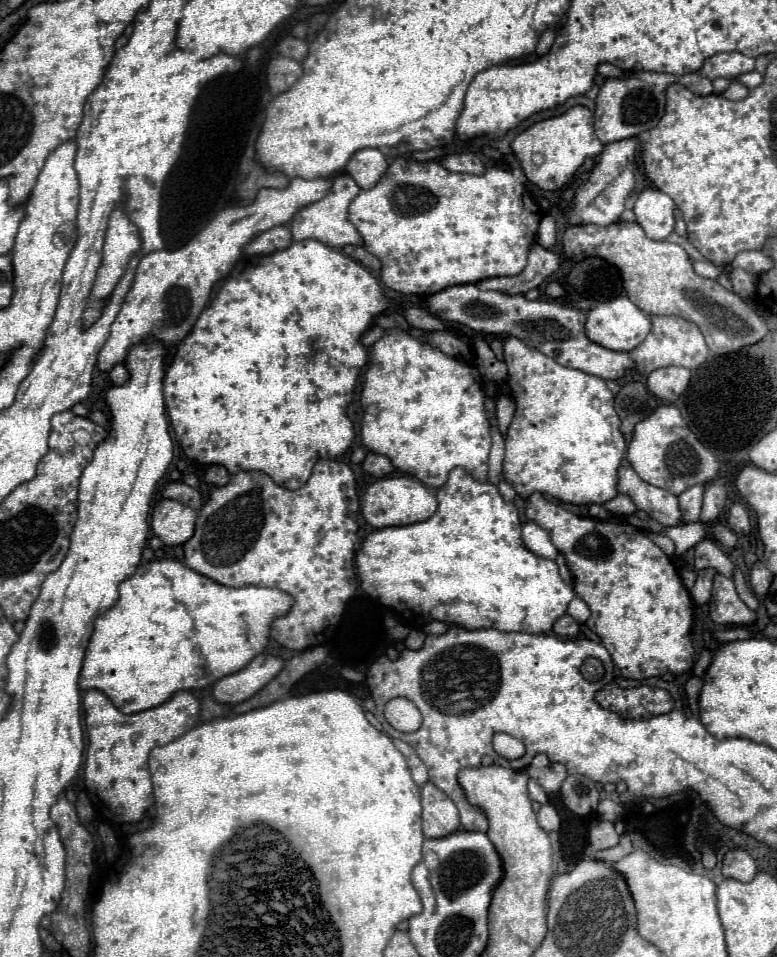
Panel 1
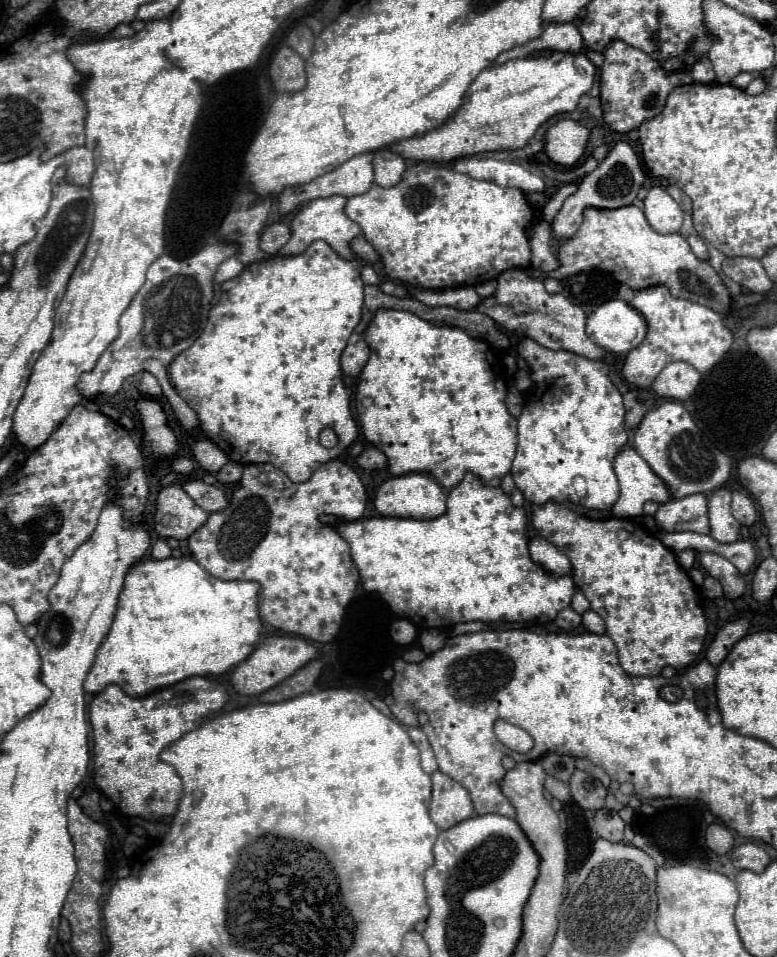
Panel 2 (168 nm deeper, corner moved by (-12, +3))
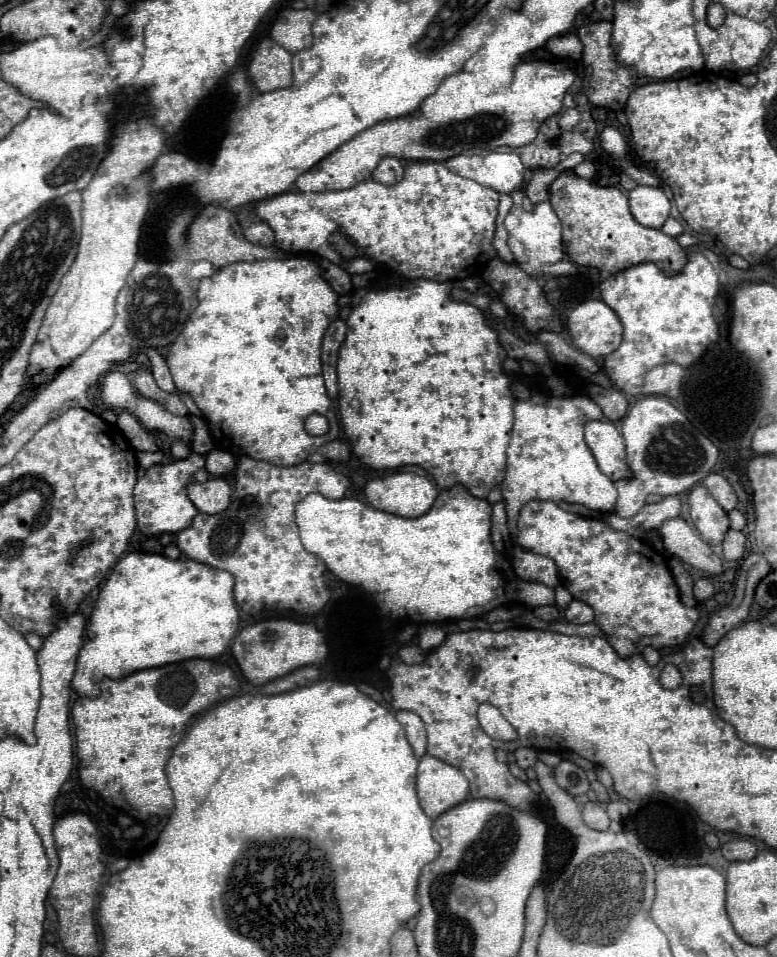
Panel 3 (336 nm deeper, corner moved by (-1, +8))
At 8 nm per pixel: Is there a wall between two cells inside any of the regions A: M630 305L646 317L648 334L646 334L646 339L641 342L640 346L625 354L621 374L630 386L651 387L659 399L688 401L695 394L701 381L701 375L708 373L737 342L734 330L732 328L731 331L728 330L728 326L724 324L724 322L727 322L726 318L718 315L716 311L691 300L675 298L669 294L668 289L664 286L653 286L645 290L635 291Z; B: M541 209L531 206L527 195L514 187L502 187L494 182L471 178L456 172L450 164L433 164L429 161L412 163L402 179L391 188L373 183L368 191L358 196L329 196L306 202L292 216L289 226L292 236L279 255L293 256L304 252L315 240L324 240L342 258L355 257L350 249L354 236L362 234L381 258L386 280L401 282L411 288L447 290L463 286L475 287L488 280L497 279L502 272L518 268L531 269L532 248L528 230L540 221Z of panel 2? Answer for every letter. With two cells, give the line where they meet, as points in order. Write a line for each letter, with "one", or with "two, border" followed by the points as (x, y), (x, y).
A: two, border (702, 373), (687, 361), (671, 361), (655, 376), (651, 386)
B: two, border (348, 198), (344, 207), (345, 213), (360, 227)

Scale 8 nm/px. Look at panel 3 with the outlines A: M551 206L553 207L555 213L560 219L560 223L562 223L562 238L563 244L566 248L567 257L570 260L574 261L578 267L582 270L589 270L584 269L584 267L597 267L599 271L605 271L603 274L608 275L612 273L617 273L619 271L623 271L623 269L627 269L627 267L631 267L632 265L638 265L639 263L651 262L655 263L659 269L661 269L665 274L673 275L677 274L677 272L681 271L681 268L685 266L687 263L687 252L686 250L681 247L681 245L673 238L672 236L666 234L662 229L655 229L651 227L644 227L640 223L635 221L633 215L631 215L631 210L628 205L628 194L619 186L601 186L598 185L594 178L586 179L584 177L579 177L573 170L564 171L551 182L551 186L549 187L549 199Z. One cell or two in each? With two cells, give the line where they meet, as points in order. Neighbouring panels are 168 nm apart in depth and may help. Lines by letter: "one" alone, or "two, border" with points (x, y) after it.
A: one

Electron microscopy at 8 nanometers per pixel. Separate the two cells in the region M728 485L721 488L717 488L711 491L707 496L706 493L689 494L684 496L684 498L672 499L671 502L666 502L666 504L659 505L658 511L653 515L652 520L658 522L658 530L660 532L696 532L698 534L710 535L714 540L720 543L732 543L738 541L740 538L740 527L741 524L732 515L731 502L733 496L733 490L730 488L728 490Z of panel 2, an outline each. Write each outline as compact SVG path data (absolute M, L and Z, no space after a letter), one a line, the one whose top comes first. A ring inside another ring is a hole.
M728 485L711 491L708 495L709 534L720 543L732 543L740 538L741 524L732 515L733 490Z
M706 493L689 494L659 505L652 520L658 522L660 532L711 533Z

